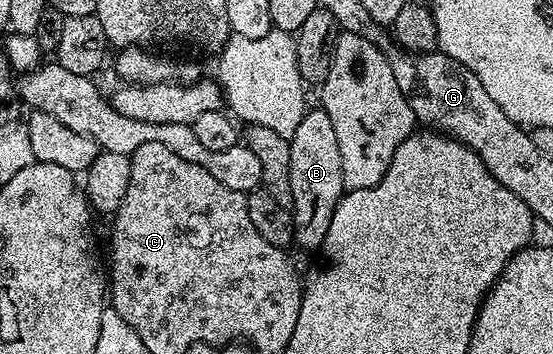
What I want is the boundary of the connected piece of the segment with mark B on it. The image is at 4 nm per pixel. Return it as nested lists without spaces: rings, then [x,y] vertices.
[[[323,109],[316,110],[306,110],[298,129],[288,139],[291,149],[293,237],[298,248],[320,248],[327,237],[327,229],[331,229],[331,217],[346,192],[339,161],[339,141],[335,141],[331,117],[327,117]]]

